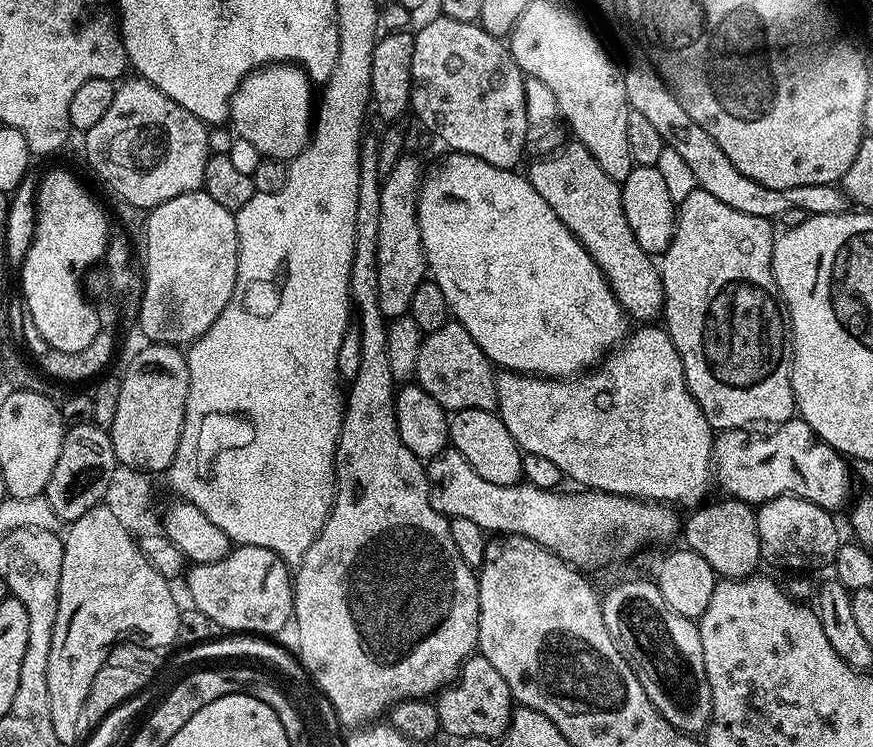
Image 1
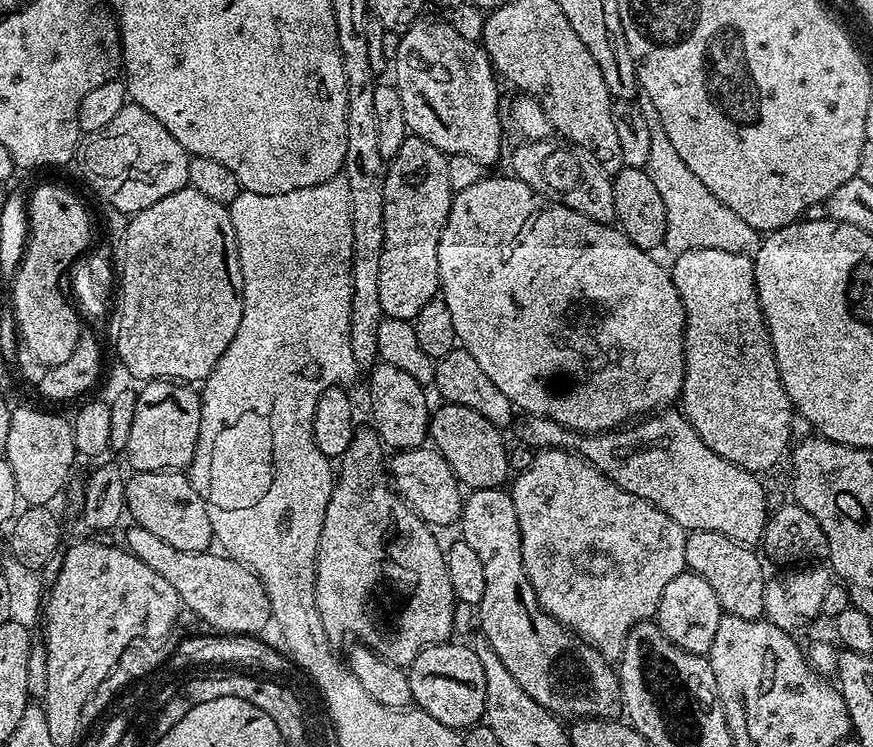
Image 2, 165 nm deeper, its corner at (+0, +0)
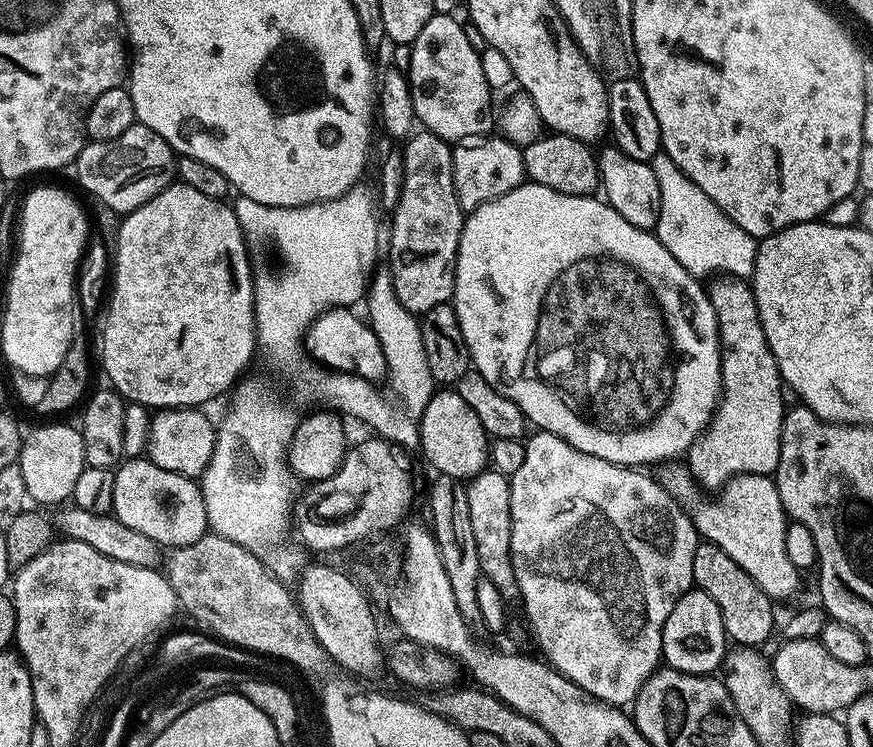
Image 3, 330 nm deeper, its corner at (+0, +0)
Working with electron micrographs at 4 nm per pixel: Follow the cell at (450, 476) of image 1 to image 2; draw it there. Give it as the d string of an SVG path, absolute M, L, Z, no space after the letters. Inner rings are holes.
M421 446L397 451L393 456L396 457L390 460L390 476L395 491L408 501L428 525L452 524L461 519L466 496L463 491L460 493L462 483L441 452L432 446Z

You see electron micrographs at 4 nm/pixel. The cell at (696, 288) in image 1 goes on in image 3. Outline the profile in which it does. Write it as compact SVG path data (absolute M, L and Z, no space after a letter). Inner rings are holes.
M721 281L710 288L720 327L721 406L708 432L686 453L688 472L693 476L689 477L701 489L717 490L723 489L733 476L772 476L775 473L786 411L778 362L766 342L756 296L747 283Z

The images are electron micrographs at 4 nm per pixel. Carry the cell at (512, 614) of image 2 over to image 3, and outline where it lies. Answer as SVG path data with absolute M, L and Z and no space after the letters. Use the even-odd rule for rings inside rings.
M485 470L471 477L466 484L468 501L470 502L470 526L474 526L474 546L478 546L478 562L481 573L494 586L502 590L513 587L512 562L508 558L510 550L510 490L509 477L491 470Z

